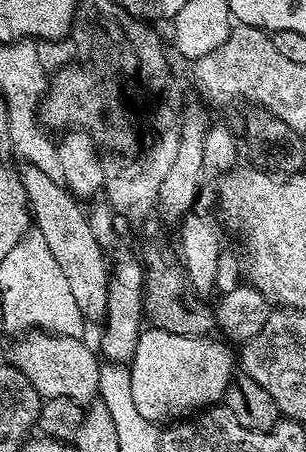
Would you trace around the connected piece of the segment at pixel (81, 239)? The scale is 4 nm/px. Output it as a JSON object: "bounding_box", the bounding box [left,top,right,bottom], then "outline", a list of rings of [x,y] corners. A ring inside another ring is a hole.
{"bounding_box":[19,165,111,320],"outline":[[[22,165],[19,171],[32,221],[47,248],[51,248],[51,256],[55,256],[55,261],[63,268],[67,284],[71,284],[71,296],[75,296],[75,304],[79,304],[79,312],[87,320],[104,319],[108,308],[111,266],[108,261],[105,263],[107,250],[95,238],[90,215],[69,190],[58,179],[47,176],[47,172],[39,172],[39,168],[26,165]]]}

